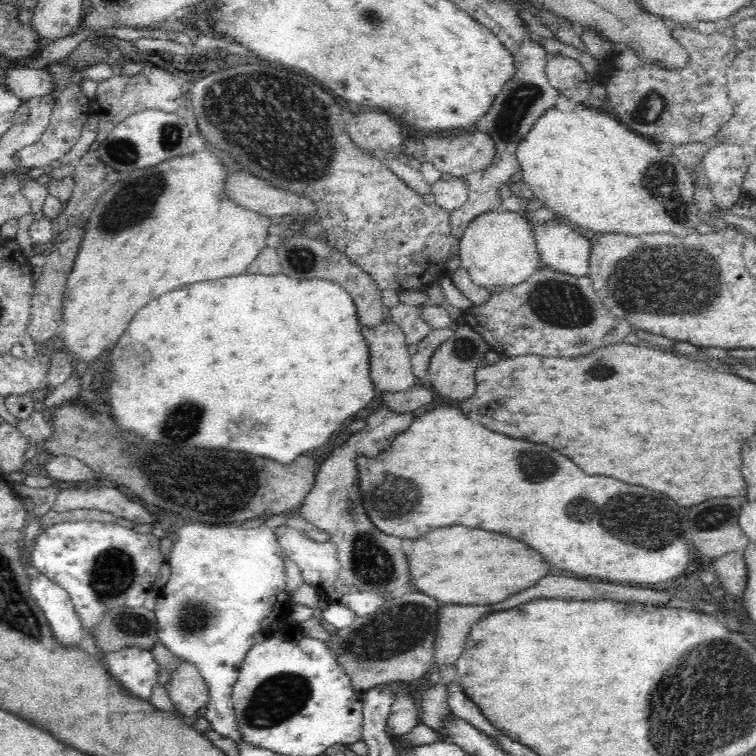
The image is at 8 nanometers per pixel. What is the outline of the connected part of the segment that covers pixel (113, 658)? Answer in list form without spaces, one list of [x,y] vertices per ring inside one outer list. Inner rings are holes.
[[[120,648],[104,654],[104,663],[112,676],[134,696],[148,699],[157,682],[158,663],[151,650]]]

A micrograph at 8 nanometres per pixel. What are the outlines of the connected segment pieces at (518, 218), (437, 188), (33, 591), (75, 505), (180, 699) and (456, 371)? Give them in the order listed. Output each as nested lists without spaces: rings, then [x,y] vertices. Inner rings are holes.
[[[496,208],[480,214],[470,222],[459,242],[460,266],[467,270],[476,284],[489,289],[495,286],[508,288],[528,280],[542,265],[533,228],[522,212]]]
[[[441,178],[432,184],[430,200],[440,204],[446,212],[451,213],[468,200],[470,185],[464,178]]]
[[[36,574],[30,577],[30,595],[32,599],[40,606],[44,612],[45,618],[50,623],[50,628],[55,632],[55,636],[63,644],[81,644],[81,632],[83,624],[80,618],[76,615],[73,603],[69,598],[68,592],[44,574]]]
[[[101,485],[99,488],[61,489],[56,495],[53,509],[64,512],[76,509],[98,509],[135,523],[154,524],[159,522],[154,514],[142,504],[124,496],[115,486]]]
[[[178,661],[165,684],[174,711],[184,718],[196,716],[200,708],[208,705],[208,687],[199,673],[198,667],[188,661]]]
[[[460,323],[455,331],[456,334],[445,340],[432,355],[428,382],[438,394],[463,401],[476,392],[476,369],[482,367],[484,354],[491,348],[488,341],[468,324]]]

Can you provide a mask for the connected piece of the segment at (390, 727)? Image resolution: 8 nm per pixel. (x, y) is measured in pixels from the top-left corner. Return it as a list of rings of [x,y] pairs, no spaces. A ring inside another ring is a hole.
[[[403,688],[402,694],[396,696],[394,705],[391,707],[390,716],[386,720],[386,732],[389,736],[405,735],[419,724],[419,718],[408,688]]]

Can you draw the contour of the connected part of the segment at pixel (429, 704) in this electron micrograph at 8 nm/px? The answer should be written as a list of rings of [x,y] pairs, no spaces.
[[[434,684],[426,688],[421,694],[422,723],[444,733],[443,727],[444,716],[448,716],[450,708],[447,702],[447,685]]]

